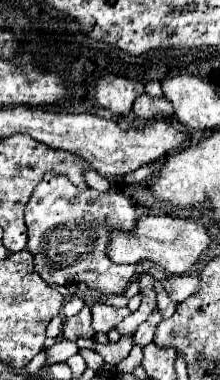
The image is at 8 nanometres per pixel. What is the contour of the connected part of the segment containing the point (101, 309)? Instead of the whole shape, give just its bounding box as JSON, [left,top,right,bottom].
[91,304,131,332]

